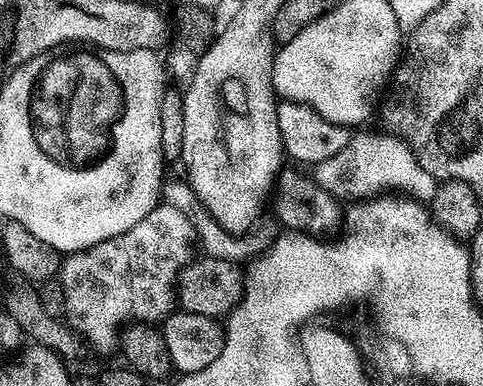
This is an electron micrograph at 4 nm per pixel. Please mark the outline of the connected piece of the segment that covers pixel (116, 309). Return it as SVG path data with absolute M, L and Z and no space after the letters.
M162 202L152 208L150 214L146 214L146 218L142 218L142 222L137 222L134 226L130 226L130 230L126 230L126 234L118 234L114 238L108 238L106 242L98 242L94 246L87 248L85 252L74 252L65 255L62 260L62 267L58 273L58 283L62 286L62 290L66 294L66 310L64 311L64 315L67 323L75 328L95 351L96 348L100 352L108 352L111 348L113 351L118 344L118 329L121 326L127 325L129 322L160 322L163 321L169 312L173 311L176 281L181 270L193 259L194 253L192 253L192 248L194 252L194 233L191 222L180 210L176 210Z

